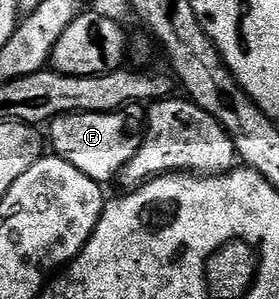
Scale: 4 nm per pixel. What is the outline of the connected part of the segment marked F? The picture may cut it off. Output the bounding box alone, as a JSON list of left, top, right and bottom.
[46,105,146,183]

